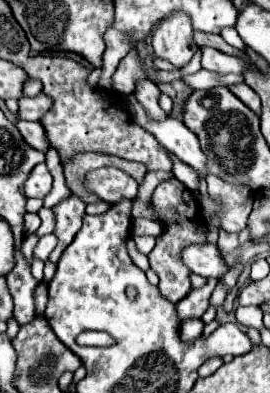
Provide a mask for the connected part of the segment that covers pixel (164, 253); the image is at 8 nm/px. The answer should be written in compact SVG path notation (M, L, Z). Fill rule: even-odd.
M172 178L170 181L162 181L152 195L152 203L156 213L160 215L160 221L164 223L164 233L156 239L156 247L150 251L150 267L152 271L156 271L156 275L160 277L158 289L160 293L172 301L178 303L182 297L186 297L186 293L190 291L190 269L182 263L180 259L180 251L190 245L190 243L204 243L204 235L200 233L200 225L204 223L200 219L200 207L194 199L192 193L186 193L186 185L180 183L178 179Z

